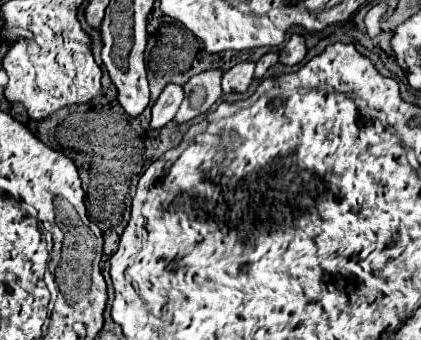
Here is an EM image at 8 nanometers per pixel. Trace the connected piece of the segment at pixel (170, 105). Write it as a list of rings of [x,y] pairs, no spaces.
[[[168,84],[164,88],[164,92],[160,94],[160,98],[154,102],[152,106],[152,118],[150,118],[150,128],[152,130],[160,130],[164,128],[178,112],[178,104],[182,102],[184,90],[182,86],[176,84]]]

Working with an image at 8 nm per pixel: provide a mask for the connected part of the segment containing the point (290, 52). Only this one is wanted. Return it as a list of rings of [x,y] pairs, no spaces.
[[[292,34],[290,40],[284,44],[282,52],[280,52],[280,64],[284,66],[296,66],[298,62],[302,62],[302,58],[306,56],[306,46],[304,46],[304,38],[298,34]]]

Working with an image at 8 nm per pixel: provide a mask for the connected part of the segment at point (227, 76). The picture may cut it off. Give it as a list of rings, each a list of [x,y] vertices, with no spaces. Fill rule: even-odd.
[[[240,62],[222,76],[222,92],[246,92],[254,78],[254,62]]]

